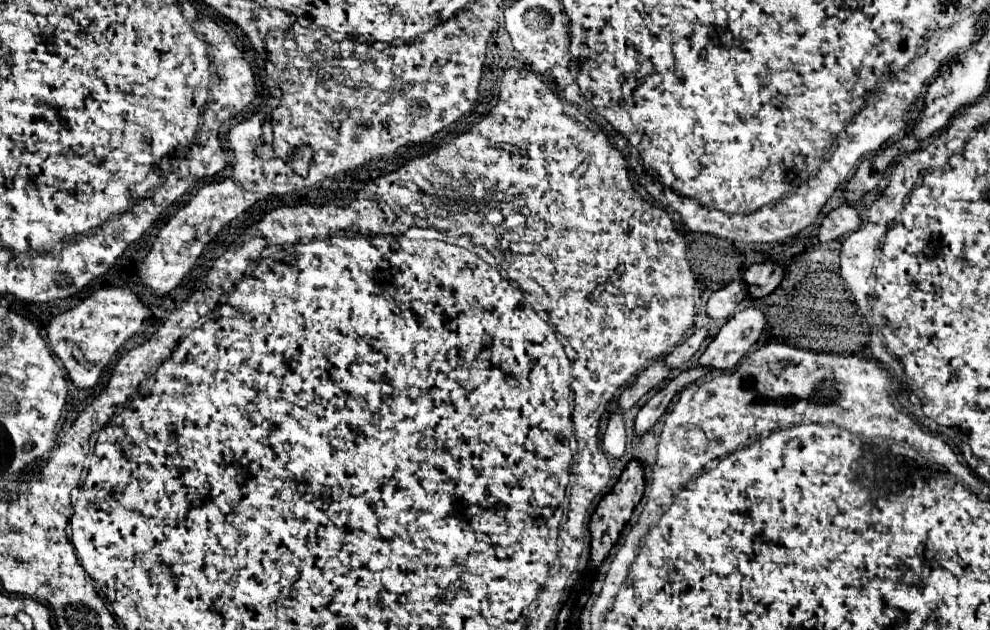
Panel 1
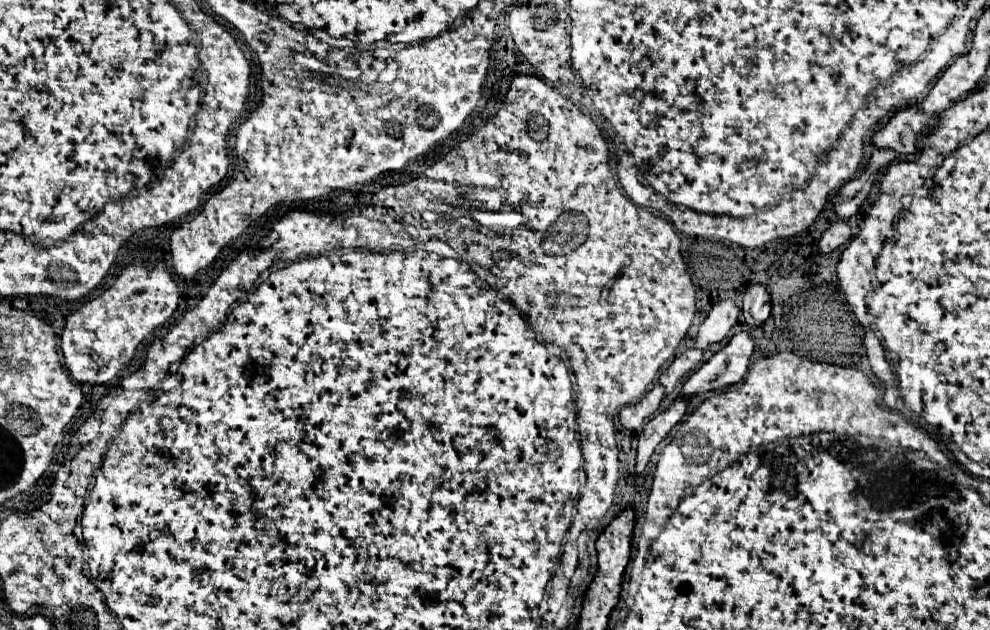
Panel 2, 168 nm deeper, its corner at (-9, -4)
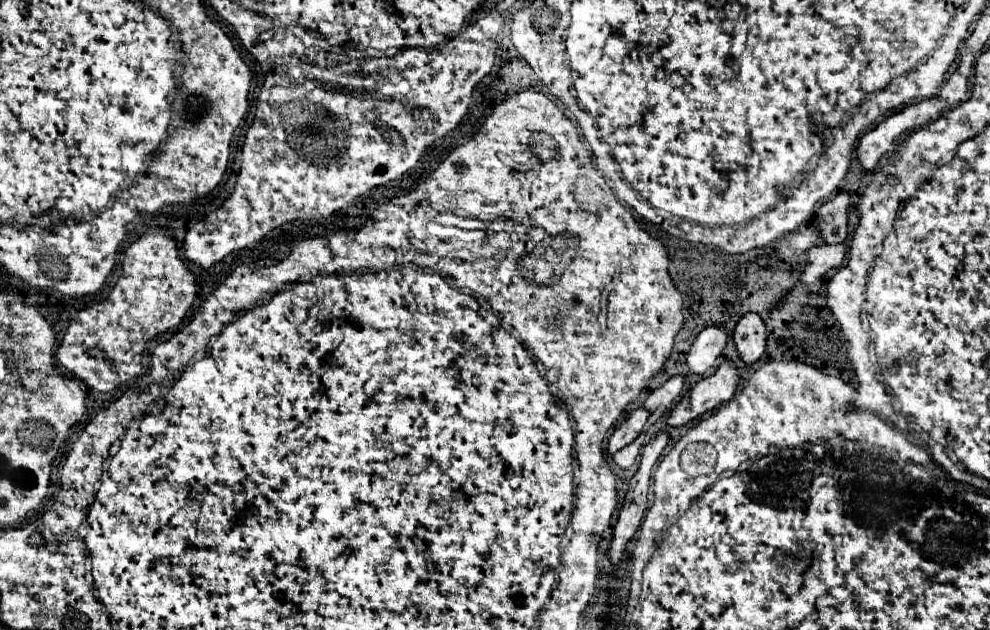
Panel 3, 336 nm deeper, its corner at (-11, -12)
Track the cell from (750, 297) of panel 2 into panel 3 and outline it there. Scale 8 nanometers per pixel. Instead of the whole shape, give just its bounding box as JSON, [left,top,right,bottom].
[732,313,766,365]

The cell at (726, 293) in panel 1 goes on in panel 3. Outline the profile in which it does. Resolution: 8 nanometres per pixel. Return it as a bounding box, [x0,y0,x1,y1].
[686,327,728,375]

